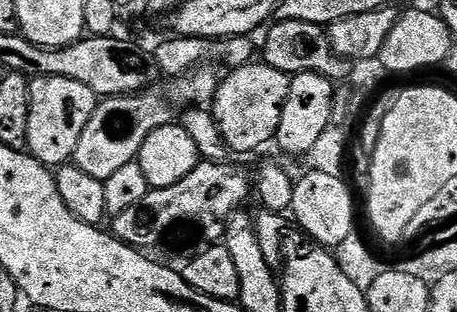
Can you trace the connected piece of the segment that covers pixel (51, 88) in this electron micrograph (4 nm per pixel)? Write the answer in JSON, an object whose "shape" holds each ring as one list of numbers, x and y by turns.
{"shape":[[37,77,32,81,30,99,30,127,28,128,27,152,49,167,59,167,71,162,76,156,78,139,90,123,90,115,98,104,96,94,82,83,65,77]]}

